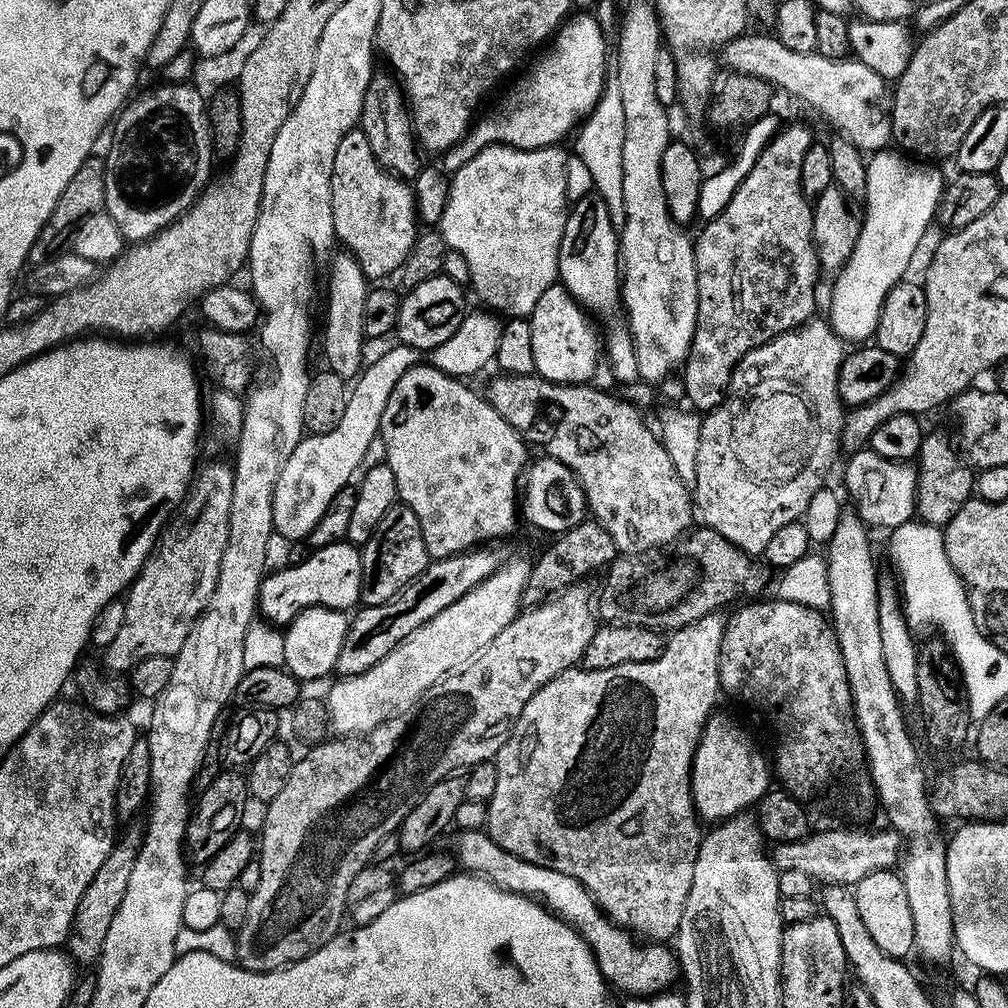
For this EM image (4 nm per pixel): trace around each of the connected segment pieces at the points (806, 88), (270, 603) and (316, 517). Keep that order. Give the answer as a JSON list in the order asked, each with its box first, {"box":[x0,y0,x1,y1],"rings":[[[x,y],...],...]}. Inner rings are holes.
[{"box":[721,32,891,152],"rings":[[[743,32],[721,47],[727,69],[764,79],[777,89],[782,88],[804,100],[862,152],[881,151],[891,143],[891,101],[887,99],[890,94],[889,87],[886,88],[887,79],[855,58],[830,58],[816,50],[795,52],[774,34],[757,33]]]},{"box":[258,539,364,626],"rings":[[[347,539],[336,544],[309,551],[309,556],[293,568],[265,575],[260,582],[258,608],[265,621],[276,626],[287,626],[303,608],[355,609],[360,604],[360,587],[364,581],[362,552]],[[264,612],[264,614],[263,614]]]},{"box":[272,350,418,539],"rings":[[[412,350],[384,352],[364,373],[360,381],[350,388],[348,405],[342,414],[340,424],[329,433],[305,435],[294,452],[290,454],[279,472],[272,495],[273,531],[284,538],[307,539],[314,526],[322,518],[330,502],[342,488],[349,487],[352,471],[364,460],[372,440],[377,439],[382,422],[382,410],[398,386],[398,378],[418,363],[418,356]]]}]

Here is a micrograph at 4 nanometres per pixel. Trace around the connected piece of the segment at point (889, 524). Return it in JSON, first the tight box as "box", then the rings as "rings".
{"box":[844,448,920,530],"rings":[[[871,448],[857,449],[849,456],[851,457],[844,468],[844,486],[854,504],[852,506],[856,509],[857,516],[867,527],[880,525],[886,530],[893,530],[915,517],[920,472],[913,467],[913,463],[882,458]]]}

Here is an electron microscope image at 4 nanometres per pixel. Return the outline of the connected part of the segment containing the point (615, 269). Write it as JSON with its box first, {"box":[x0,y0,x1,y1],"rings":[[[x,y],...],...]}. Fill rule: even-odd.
{"box":[558,194,622,313],"rings":[[[599,194],[591,195],[584,196],[577,204],[575,201],[571,205],[560,243],[558,280],[585,309],[593,313],[612,312],[622,304],[622,265],[618,228],[603,198]]]}

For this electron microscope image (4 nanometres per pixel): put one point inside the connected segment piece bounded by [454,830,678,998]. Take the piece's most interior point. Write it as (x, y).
(648, 969)

